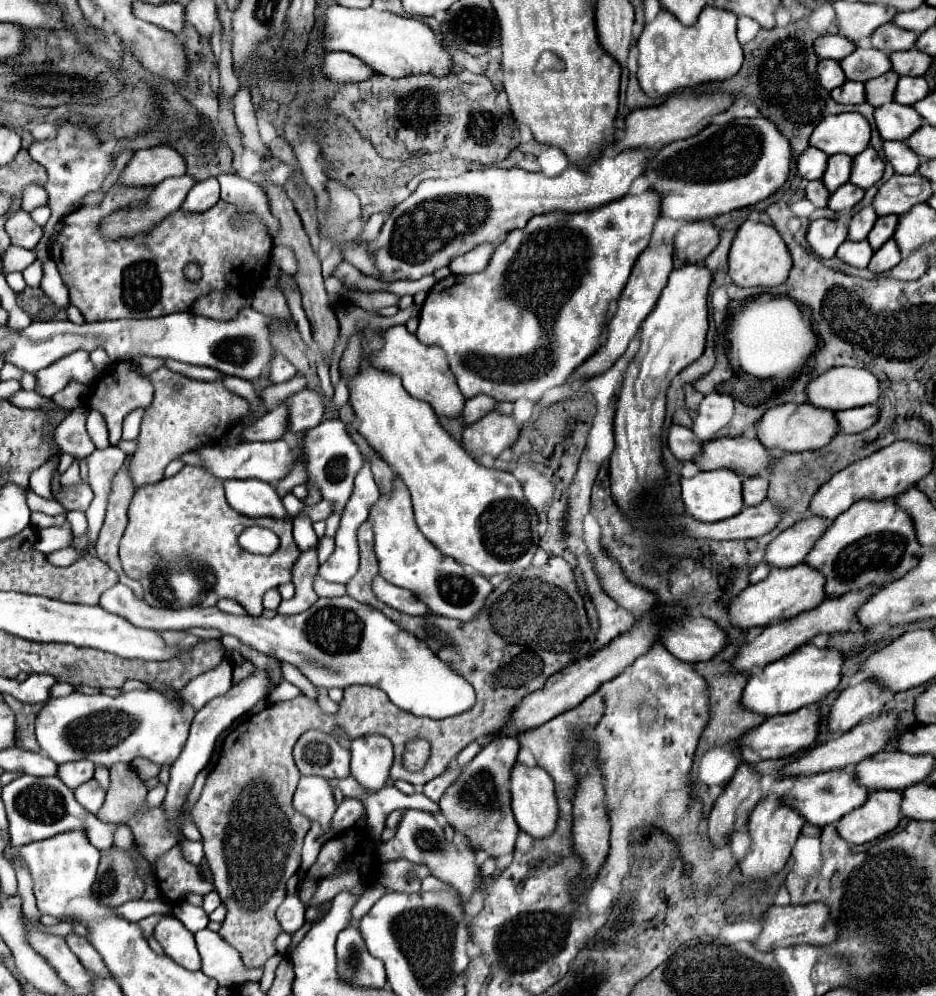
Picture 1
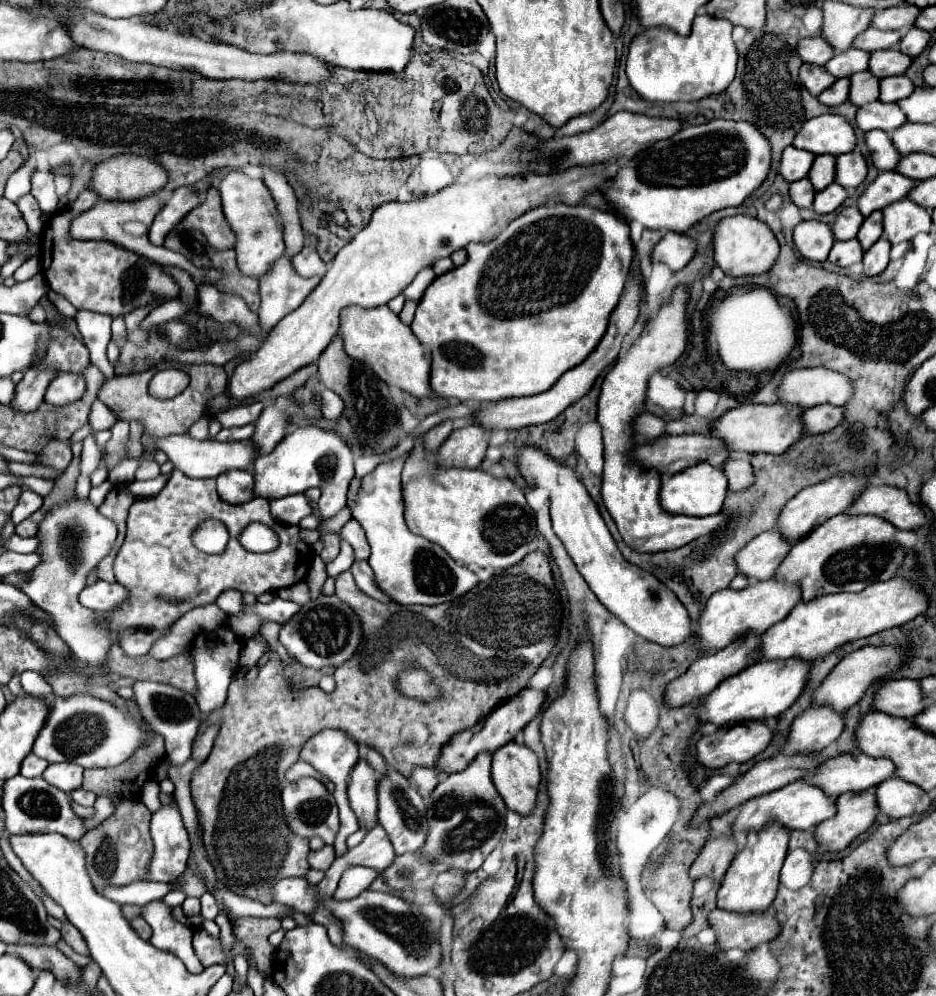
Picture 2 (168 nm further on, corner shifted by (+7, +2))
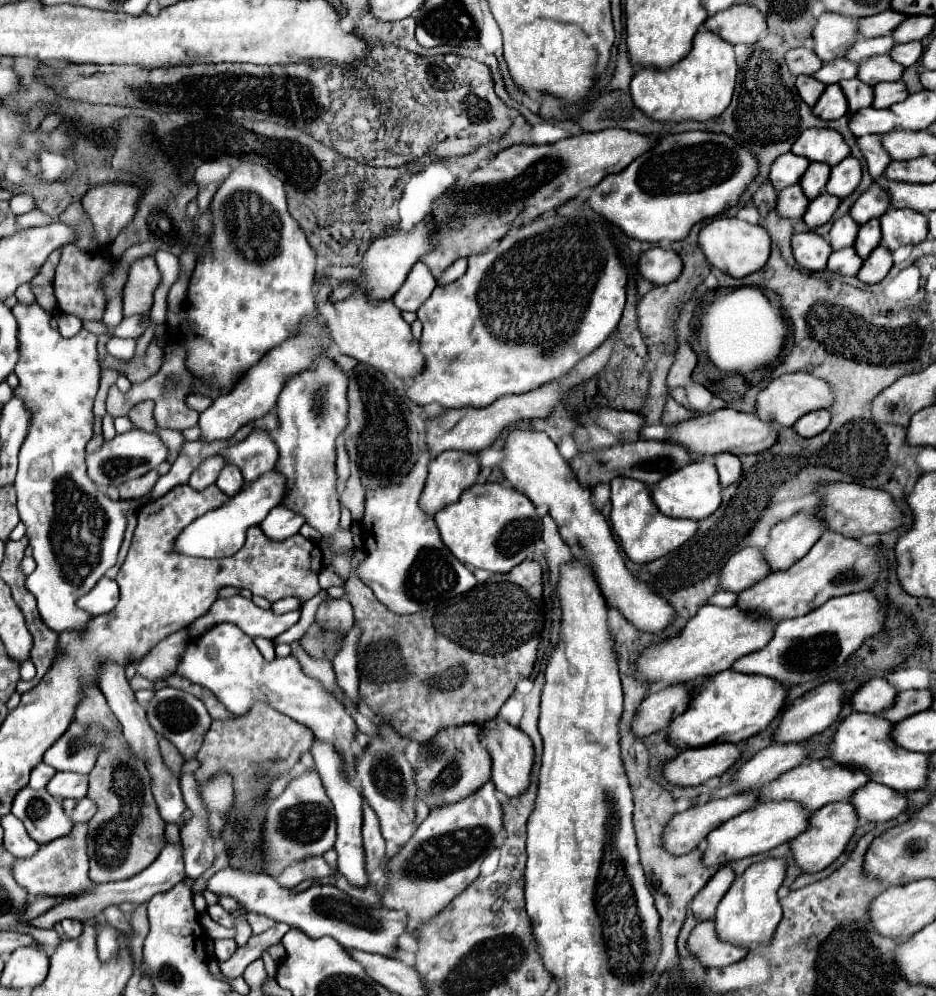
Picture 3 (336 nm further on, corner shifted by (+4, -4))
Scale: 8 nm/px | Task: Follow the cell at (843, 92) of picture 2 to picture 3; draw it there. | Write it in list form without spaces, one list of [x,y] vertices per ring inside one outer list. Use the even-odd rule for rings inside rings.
[[[827,85],[827,89],[823,91],[823,97],[811,107],[811,113],[815,117],[825,119],[825,121],[839,119],[839,117],[847,115],[847,99],[845,99],[841,87],[839,85]]]

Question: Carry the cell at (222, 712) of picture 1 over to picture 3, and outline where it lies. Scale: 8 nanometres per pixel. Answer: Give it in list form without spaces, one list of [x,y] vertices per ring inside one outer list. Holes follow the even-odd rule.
[[[167,843],[163,847],[163,851],[159,853],[159,857],[147,867],[143,869],[141,873],[137,873],[135,877],[131,879],[125,879],[125,881],[115,881],[115,883],[105,883],[105,885],[97,885],[91,893],[85,893],[85,895],[79,895],[79,897],[67,897],[63,899],[61,903],[57,903],[55,907],[51,907],[47,913],[35,917],[29,921],[31,927],[37,927],[37,929],[53,929],[55,923],[63,921],[65,917],[71,917],[71,919],[79,919],[79,921],[85,921],[85,919],[93,919],[97,915],[101,915],[101,911],[107,907],[107,905],[119,905],[123,901],[129,901],[129,903],[147,903],[153,895],[157,893],[163,893],[167,891],[169,887],[175,887],[179,881],[185,879],[185,869],[183,869],[183,851],[181,847],[177,845],[171,845]]]

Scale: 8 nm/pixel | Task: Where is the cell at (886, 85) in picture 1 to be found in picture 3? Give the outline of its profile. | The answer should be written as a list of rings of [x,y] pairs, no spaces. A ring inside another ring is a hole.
[[[857,77],[855,79],[847,79],[847,81],[839,81],[845,97],[847,97],[847,105],[849,105],[849,111],[855,113],[863,107],[869,107],[873,103],[873,87],[865,85],[863,81],[859,81]]]

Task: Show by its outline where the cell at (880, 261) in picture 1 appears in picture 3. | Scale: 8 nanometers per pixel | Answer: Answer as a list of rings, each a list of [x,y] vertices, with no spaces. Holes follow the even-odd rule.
[[[879,245],[879,247],[875,247],[875,249],[871,251],[871,255],[863,261],[863,267],[861,267],[859,273],[857,273],[857,279],[863,281],[863,283],[869,283],[869,285],[879,283],[879,281],[889,273],[891,265],[893,265],[891,251],[885,249],[883,245]]]

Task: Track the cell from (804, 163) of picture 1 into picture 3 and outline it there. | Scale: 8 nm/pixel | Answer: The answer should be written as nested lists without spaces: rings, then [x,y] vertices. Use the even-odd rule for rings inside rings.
[[[785,153],[785,155],[777,157],[777,161],[771,165],[769,181],[775,187],[775,191],[781,191],[789,185],[799,183],[799,177],[803,177],[807,167],[809,167],[809,161],[805,157]]]

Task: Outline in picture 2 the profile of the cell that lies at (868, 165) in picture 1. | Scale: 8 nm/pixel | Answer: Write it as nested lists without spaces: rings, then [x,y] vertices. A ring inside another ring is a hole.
[[[858,149],[840,155],[836,161],[836,183],[846,189],[856,189],[866,179],[866,173],[866,159]]]

